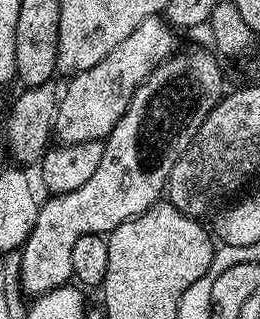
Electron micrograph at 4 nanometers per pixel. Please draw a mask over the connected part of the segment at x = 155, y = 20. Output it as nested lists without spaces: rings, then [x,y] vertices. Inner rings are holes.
[[[160,16],[146,18],[146,22],[142,22],[142,26],[138,26],[138,30],[134,30],[134,34],[130,34],[130,38],[118,42],[118,46],[114,46],[114,50],[110,50],[110,54],[106,54],[106,58],[102,58],[102,62],[98,62],[98,66],[90,66],[90,70],[82,70],[77,76],[71,77],[67,81],[68,89],[65,92],[63,89],[56,106],[55,135],[61,136],[59,139],[65,144],[81,144],[87,140],[107,138],[114,130],[114,126],[118,126],[122,114],[126,114],[140,83],[160,63],[169,60],[177,51],[178,45],[176,45],[174,35],[176,34]]]

